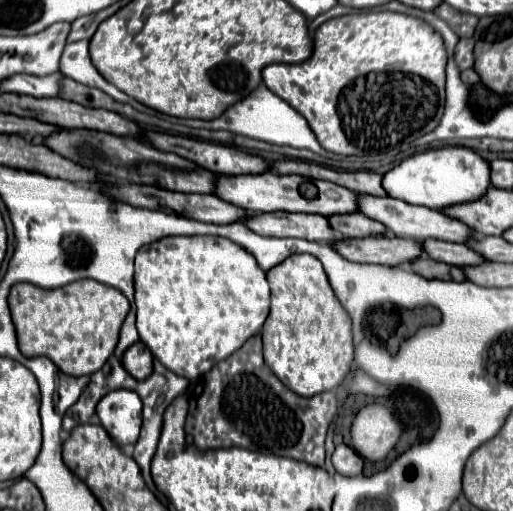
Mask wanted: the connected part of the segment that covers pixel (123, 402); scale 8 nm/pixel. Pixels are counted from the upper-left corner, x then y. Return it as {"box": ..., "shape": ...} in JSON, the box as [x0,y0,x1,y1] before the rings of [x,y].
{"box":[97,389,141,447],"shape":[[[117,389],[107,393],[97,405],[97,415],[119,447],[135,445],[141,431],[141,399],[135,391]]]}

